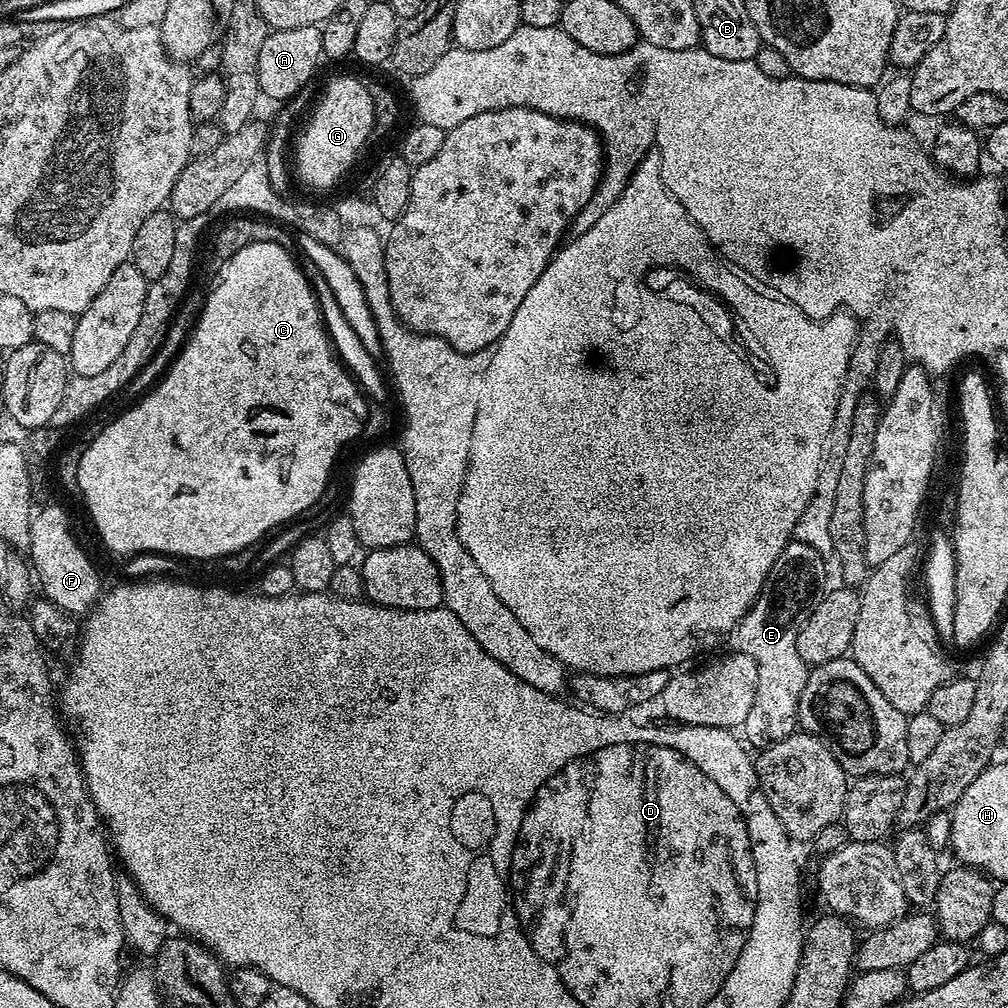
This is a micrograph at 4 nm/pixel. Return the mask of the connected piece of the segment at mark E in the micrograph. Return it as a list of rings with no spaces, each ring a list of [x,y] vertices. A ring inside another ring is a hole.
[[[792,538],[778,554],[756,601],[734,629],[739,651],[749,655],[758,668],[757,694],[742,727],[743,739],[753,749],[766,749],[797,731],[798,702],[810,665],[802,662],[796,643],[798,630],[802,630],[806,618],[810,618],[814,606],[826,594],[824,560],[820,556],[821,549]]]

